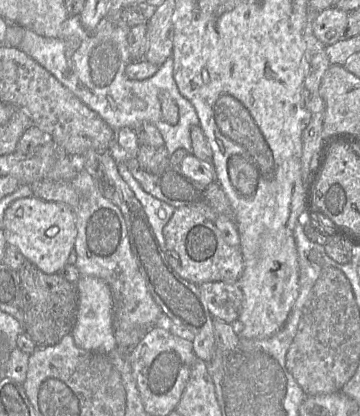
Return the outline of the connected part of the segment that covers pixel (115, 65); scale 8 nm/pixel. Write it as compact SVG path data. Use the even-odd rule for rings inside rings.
M68 16L61 24L58 36L43 37L26 29L17 48L33 58L85 105L98 113L115 132L124 127L134 129L139 124L148 122L157 127L170 155L180 148L192 153L190 130L193 126L200 126L200 121L194 106L180 94L175 83L173 53L153 76L144 80L131 80L125 74L126 66L132 61L127 41L129 31L130 27L121 17L116 24L104 18L94 32L88 32L83 28L80 16ZM70 37L78 38L80 44L71 59L67 59L66 41ZM161 91L167 91L178 106L179 120L175 125L170 125L163 119L158 98Z

